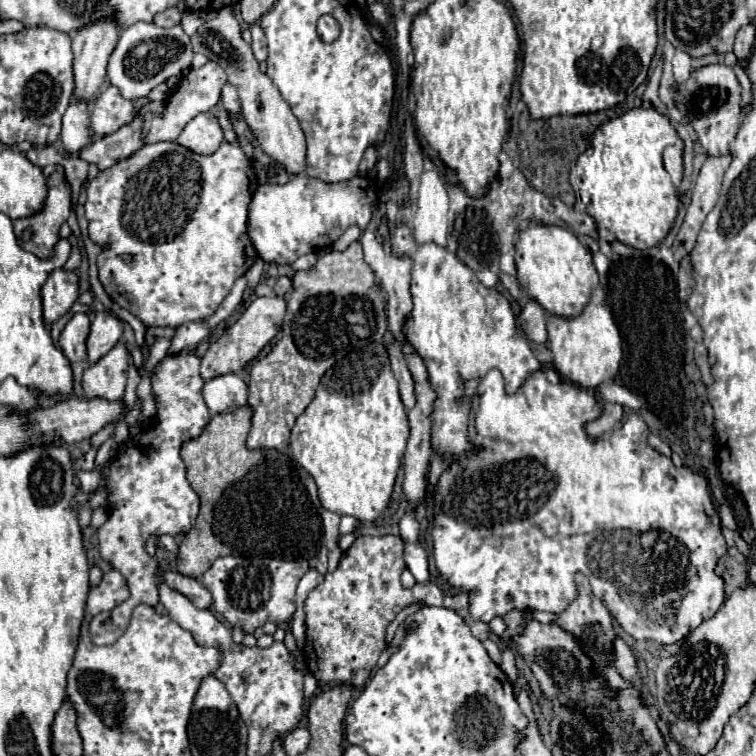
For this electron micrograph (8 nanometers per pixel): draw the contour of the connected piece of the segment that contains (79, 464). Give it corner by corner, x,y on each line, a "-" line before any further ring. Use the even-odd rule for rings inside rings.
91,447
89,452
85,454
82,459
73,460
73,469
75,471
90,471
94,470
95,468
95,457
97,454
98,449
95,447

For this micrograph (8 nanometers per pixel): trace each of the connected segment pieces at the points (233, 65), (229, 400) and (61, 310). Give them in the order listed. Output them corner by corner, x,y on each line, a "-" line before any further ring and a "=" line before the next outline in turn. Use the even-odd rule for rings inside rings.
230,6
218,10
216,18
206,20
198,32
192,36
192,48
194,52
202,52
208,58
216,58
216,62
224,68
228,74
228,82
236,86
240,102
242,102
242,114
252,132
256,134
256,140
260,148
280,162
288,174
298,174
304,170
304,158
306,158
306,140
304,132
292,114
290,106
280,96
276,84
258,70
258,62
252,54
252,48
242,40
240,36
240,24
234,18
234,12
=
224,374
208,380
204,384
204,402
212,414
230,412
232,408
246,404
248,386
236,374
=
54,270
42,286
44,322
50,326
54,320
64,316
78,298
78,276
68,270

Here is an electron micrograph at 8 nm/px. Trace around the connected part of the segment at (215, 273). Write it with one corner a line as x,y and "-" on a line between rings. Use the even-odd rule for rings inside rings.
156,142
156,144
148,144
142,146
138,152
134,152
130,158
120,160
116,166
98,172
98,176
88,184
88,198
86,198
86,218
88,218
88,236
96,242
96,244
110,244
108,250
98,254
96,266
100,272
100,282
104,286
104,290
108,292
108,296
122,308
128,308
134,316
138,316
144,326
172,326
178,328
184,322
194,322
194,320
204,320
208,316
212,316
216,312
216,308
222,304
222,300
228,296
230,288
234,286
234,282
246,274
246,270
256,262
258,254
250,242
248,236
248,206
250,200
254,196
254,190
258,188
258,180
252,168
252,160
242,152
242,148
238,144
230,144
230,142
222,142
220,148
214,154
208,156
200,156
176,142
-
122,254
132,254
132,264
126,264
122,260

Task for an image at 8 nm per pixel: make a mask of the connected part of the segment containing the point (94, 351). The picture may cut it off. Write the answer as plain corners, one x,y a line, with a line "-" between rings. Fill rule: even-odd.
96,312
92,326
90,326
90,336
88,336
88,362
94,364
100,360
106,352
110,352
122,338
124,334
124,324
110,312

